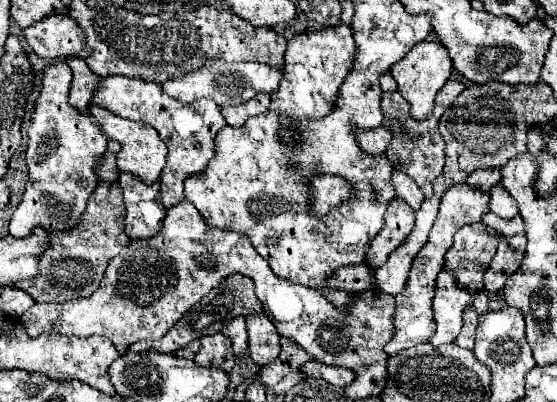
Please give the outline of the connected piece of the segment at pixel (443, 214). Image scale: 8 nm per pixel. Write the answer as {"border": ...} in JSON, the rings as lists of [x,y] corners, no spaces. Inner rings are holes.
{"border":[[[462,182],[462,184],[454,184],[450,186],[444,196],[440,198],[440,210],[436,216],[436,222],[432,226],[432,232],[428,236],[428,242],[424,244],[424,248],[416,254],[412,268],[408,272],[408,282],[402,288],[402,292],[396,296],[396,310],[394,310],[394,336],[392,340],[386,344],[386,354],[388,356],[396,356],[400,350],[406,348],[414,348],[426,340],[430,340],[430,336],[436,332],[436,324],[432,318],[432,298],[434,298],[434,286],[436,286],[436,276],[442,270],[444,264],[444,254],[446,250],[452,246],[452,236],[468,224],[476,224],[482,220],[484,214],[490,212],[490,194],[472,188],[470,184]]]}

